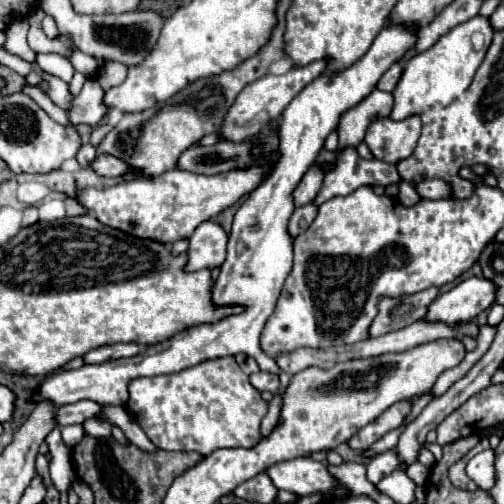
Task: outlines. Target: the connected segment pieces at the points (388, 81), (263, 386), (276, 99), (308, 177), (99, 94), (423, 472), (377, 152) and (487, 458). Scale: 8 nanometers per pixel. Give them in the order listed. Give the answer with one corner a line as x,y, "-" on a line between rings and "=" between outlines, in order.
394,63
394,65
380,77
380,81
378,81
378,89
380,89
380,91
394,91
394,87
396,87
398,81
400,81
402,69
404,69
402,63
=
258,371
250,375
250,383
258,389
258,391
270,391
276,393
280,389
280,377
276,373
266,373
266,371
=
318,59
318,61
312,61
304,67
292,67
288,73
284,75
264,75
262,79
254,81
254,83
248,83
242,93
236,97
234,105
230,107
230,111
226,113
224,117
224,125
222,125
222,133
226,139
230,141
244,141
246,137
258,133
262,127
268,125
268,121
276,119
282,115
284,107
288,107
288,103
308,85
312,83
328,65
328,59
=
316,163
308,169
308,173
304,175
304,179
300,181
300,185
294,191
296,207
302,207
302,205
314,201
314,197
318,195
320,187
322,187
322,181
324,181
324,169
=
96,79
94,81
86,81
82,91
72,101
70,121
74,125
78,125
78,123
96,125
102,117
108,115
108,111
110,109
104,103
104,89
100,87
100,83
=
412,463
408,469
406,469
406,475
416,483
416,485
424,485
426,483
426,479
428,479
428,473
430,473
430,469
428,467
424,467
422,463
=
410,115
408,119
378,119
368,128
365,143
372,155
386,163
396,163
412,155
420,137
420,117
=
486,449
474,455
466,465
466,473
476,481
480,489
488,491
494,485
494,451

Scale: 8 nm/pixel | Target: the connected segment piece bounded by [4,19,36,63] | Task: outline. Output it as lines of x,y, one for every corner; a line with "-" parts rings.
16,19
8,29
6,29
6,43
4,49
10,51
12,55
18,55
20,59
28,59
30,63
36,61
36,53
28,47
28,21
26,19

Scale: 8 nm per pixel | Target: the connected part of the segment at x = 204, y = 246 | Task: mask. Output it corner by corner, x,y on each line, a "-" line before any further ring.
214,221
200,223
200,227
196,227
196,231
190,237
186,271
198,271
204,267
212,269
222,265
226,257
226,243
228,235
218,223

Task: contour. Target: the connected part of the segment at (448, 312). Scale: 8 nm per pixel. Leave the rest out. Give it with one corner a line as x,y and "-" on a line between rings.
470,277
460,281
448,293
438,295
430,305
426,319
446,321
450,325
472,321
476,315
492,307
496,299
496,283
484,277

